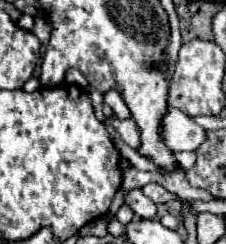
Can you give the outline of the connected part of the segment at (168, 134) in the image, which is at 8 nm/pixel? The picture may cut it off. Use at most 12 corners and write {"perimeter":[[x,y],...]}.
{"perimeter":[[170,107],[162,137],[174,153],[198,149],[208,133]]}

